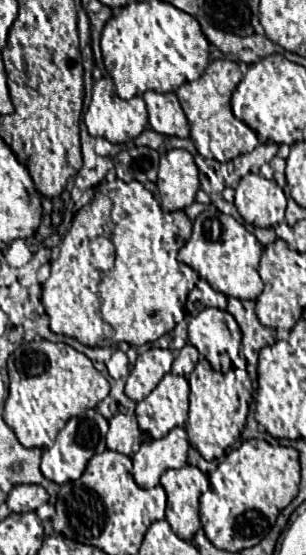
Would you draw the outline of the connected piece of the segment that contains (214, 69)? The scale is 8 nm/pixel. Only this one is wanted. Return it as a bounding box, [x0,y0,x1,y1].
[175,60,259,162]

